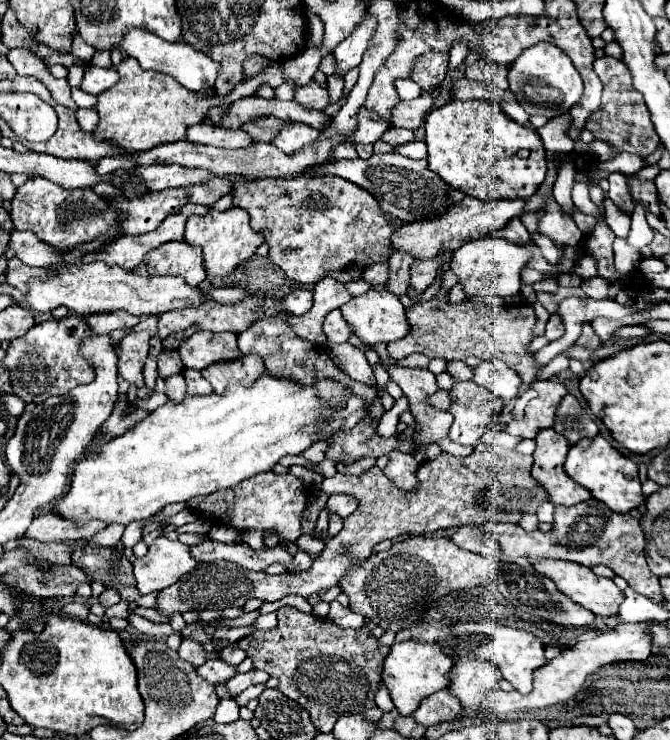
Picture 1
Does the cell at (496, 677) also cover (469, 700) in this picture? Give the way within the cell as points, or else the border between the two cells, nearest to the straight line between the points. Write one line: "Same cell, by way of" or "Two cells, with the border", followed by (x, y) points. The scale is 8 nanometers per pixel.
Same cell, by way of (480, 684)

